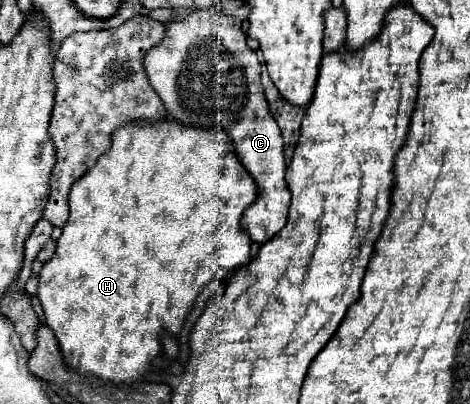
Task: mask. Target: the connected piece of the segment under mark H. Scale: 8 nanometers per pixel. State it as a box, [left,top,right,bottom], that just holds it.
[37,120,257,386]

